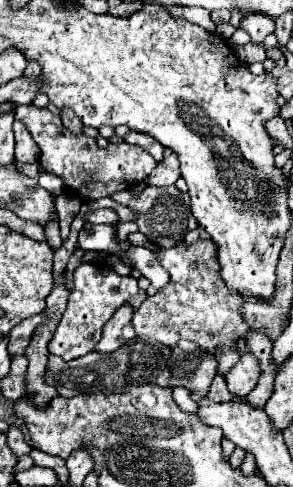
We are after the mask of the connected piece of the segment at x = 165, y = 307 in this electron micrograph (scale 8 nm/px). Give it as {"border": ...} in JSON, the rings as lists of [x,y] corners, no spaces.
{"border":[[[138,231],[128,235],[128,243],[154,251],[158,263],[170,275],[170,283],[164,289],[156,291],[154,297],[148,297],[144,301],[144,307],[134,313],[132,327],[136,335],[154,337],[162,345],[172,345],[180,339],[194,341],[198,347],[204,347],[206,351],[212,351],[218,357],[218,373],[228,373],[236,359],[240,359],[240,353],[236,351],[236,341],[242,333],[248,331],[248,325],[244,325],[244,319],[238,311],[242,301],[240,295],[224,287],[224,281],[220,279],[216,263],[216,245],[212,243],[212,239],[196,239],[192,245],[180,241],[174,247],[164,249],[156,243],[150,243],[150,239],[146,239]]]}

